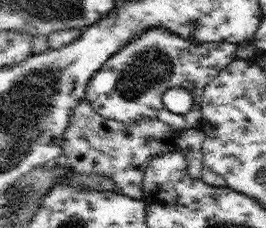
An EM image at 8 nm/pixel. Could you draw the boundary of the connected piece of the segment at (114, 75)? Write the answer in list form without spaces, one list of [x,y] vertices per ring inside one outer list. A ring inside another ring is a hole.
[[[151,27],[144,30],[137,40],[123,46],[115,53],[93,76],[86,88],[85,99],[101,116],[125,124],[134,123],[141,119],[156,118],[166,122],[174,131],[181,132],[185,129],[198,130],[202,120],[200,98],[205,86],[213,80],[228,64],[236,59],[237,46],[231,42],[195,42],[185,40],[178,34],[172,33],[165,27]],[[181,87],[193,96],[193,108],[187,114],[175,114],[164,107],[162,96],[170,88]]]

